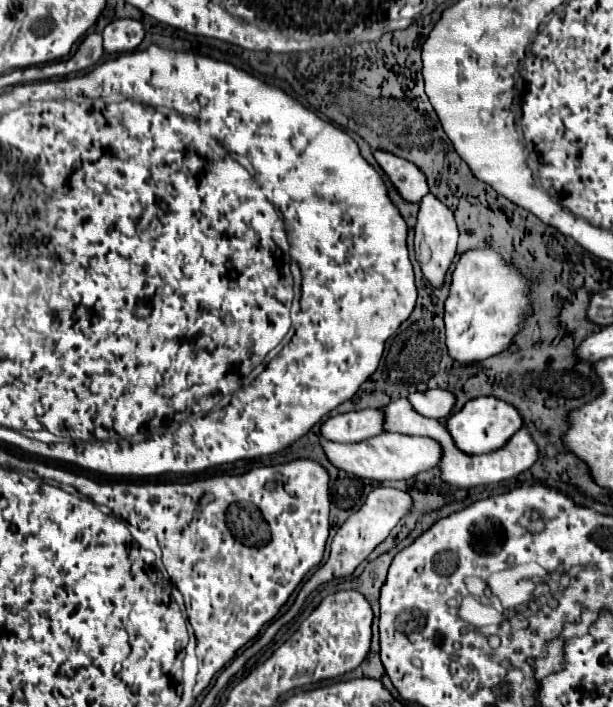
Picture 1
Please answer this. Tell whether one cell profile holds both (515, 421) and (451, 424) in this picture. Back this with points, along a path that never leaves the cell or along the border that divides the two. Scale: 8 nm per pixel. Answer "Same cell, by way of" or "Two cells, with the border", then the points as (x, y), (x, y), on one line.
Same cell, by way of (513, 416), (480, 418)

